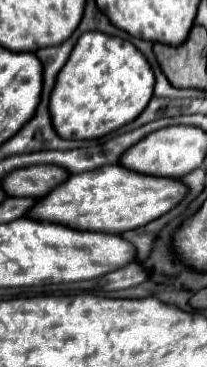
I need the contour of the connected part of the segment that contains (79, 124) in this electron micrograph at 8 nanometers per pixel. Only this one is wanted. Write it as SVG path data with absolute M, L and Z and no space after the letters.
M103 32L79 36L67 64L57 76L49 112L61 138L93 140L133 122L153 98L155 76L147 58L129 42Z

